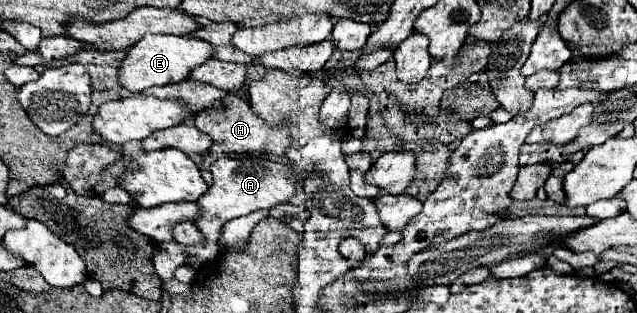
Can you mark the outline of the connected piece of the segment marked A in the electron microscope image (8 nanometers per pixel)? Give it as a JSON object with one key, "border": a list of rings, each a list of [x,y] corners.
{"border":[[[239,155],[239,157],[219,157],[211,165],[213,173],[213,185],[205,195],[197,199],[199,203],[199,217],[195,219],[195,227],[203,233],[203,241],[199,245],[179,245],[179,243],[159,243],[155,255],[153,255],[153,267],[161,281],[167,281],[173,277],[175,267],[183,263],[207,263],[217,257],[219,253],[219,239],[223,225],[235,217],[249,215],[257,209],[271,209],[279,203],[289,203],[295,195],[295,185],[285,177],[285,171],[289,165],[269,161],[265,157],[257,155]]]}

